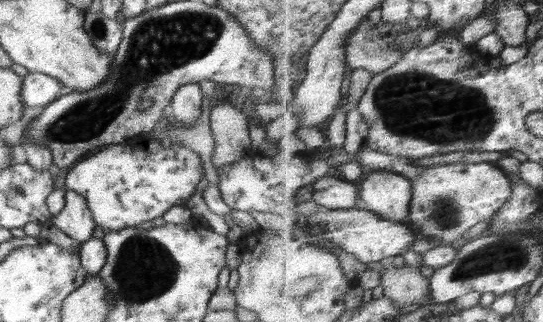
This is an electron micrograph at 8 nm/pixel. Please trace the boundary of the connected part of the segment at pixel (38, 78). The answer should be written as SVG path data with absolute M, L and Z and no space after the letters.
M28 73L23 76L23 85L21 86L23 108L47 107L57 99L57 92L61 88L61 83L56 78L43 73Z

